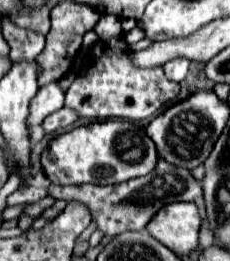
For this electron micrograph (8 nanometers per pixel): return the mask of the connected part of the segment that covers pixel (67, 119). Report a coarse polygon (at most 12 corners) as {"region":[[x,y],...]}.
{"region":[[63,107],[43,121],[45,133],[73,125],[77,115]]}

